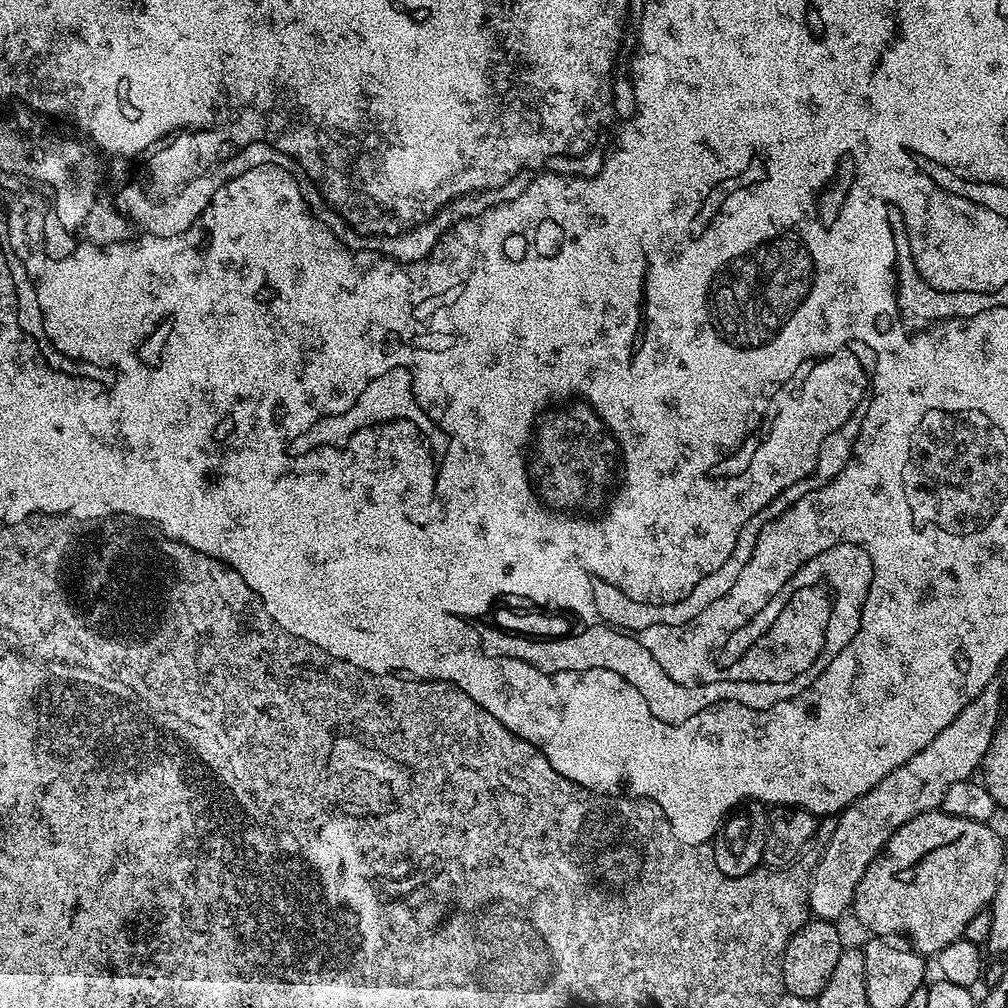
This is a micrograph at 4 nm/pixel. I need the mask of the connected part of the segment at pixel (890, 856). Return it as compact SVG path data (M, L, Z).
M942 810L923 812L914 818L910 818L910 822L903 824L901 828L888 839L886 846L880 854L874 858L874 862L870 862L866 874L862 874L862 878L854 890L854 898L852 899L852 907L850 909L851 915L856 915L857 922L860 923L862 927L869 928L869 930L872 931L871 935L873 937L896 938L892 936L908 936L909 942L907 941L907 943L921 954L941 952L946 946L950 946L950 942L961 939L966 930L966 924L970 922L975 915L985 911L992 903L992 899L996 893L996 887L998 886L1000 871L1002 870L1002 858L1006 855L1006 848L1004 848L1003 842L1000 841L999 834L996 833L992 827L993 825L991 823L970 822L970 818L954 818Z

